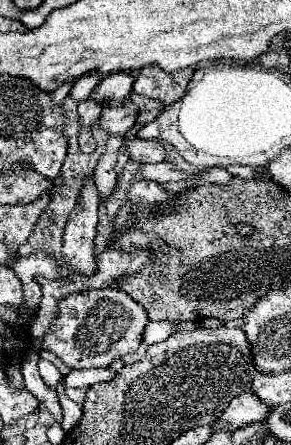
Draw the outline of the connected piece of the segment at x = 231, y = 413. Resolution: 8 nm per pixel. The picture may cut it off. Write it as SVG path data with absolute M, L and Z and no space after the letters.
M245 391L237 397L231 399L229 407L223 411L223 415L219 417L219 421L227 423L227 429L241 429L249 423L255 421L263 421L273 407L265 407L265 403L261 403L261 399L257 399L257 395L253 395L253 391Z

